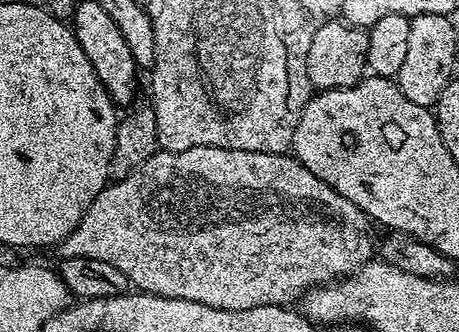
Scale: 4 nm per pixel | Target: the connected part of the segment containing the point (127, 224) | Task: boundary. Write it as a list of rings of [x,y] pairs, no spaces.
[[[194,146],[181,152],[165,152],[158,150],[138,170],[134,170],[126,178],[109,183],[90,202],[90,206],[82,214],[78,226],[58,245],[63,259],[86,258],[110,262],[125,276],[133,289],[148,292],[151,296],[166,298],[182,298],[186,302],[202,302],[202,306],[210,306],[218,310],[254,310],[254,306],[292,306],[312,288],[343,280],[357,272],[363,264],[367,264],[374,256],[374,240],[372,244],[373,221],[368,219],[354,202],[342,198],[322,178],[310,174],[306,166],[296,159],[295,155],[282,152],[255,152],[254,150],[226,150],[218,146]]]

